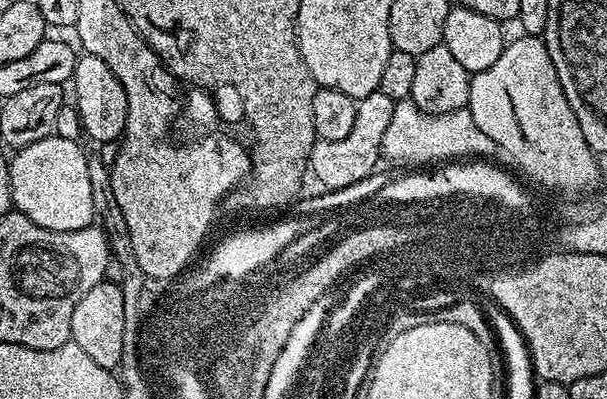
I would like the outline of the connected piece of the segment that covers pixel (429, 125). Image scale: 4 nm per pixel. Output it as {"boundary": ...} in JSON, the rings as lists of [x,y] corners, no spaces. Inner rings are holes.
{"boundary":[[[410,99],[400,100],[393,110],[389,127],[385,129],[383,156],[411,164],[407,166],[431,166],[436,162],[455,162],[460,158],[491,158],[496,152],[494,142],[482,130],[477,130],[477,122],[473,122],[473,114],[468,107],[430,116],[412,104]]]}

